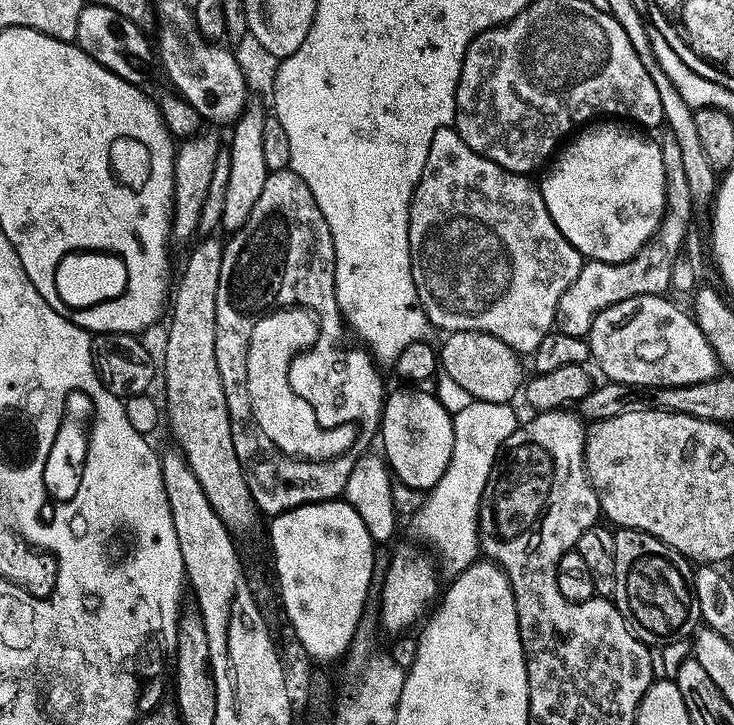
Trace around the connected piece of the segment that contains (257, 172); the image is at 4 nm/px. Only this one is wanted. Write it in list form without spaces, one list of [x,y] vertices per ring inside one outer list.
[[[255,98],[249,99],[244,108],[244,112],[234,123],[232,132],[232,149],[228,152],[228,169],[226,175],[228,177],[228,185],[226,186],[226,194],[222,201],[222,209],[220,220],[224,223],[225,233],[231,234],[240,229],[246,222],[246,218],[250,218],[250,210],[254,210],[254,202],[258,202],[258,194],[262,194],[262,190],[266,186],[266,178],[270,171],[268,165],[268,156],[264,153],[264,136],[260,131],[264,128],[264,104]]]

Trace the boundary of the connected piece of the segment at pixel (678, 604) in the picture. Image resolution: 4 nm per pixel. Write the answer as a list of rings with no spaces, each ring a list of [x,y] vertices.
[[[620,528],[614,543],[614,607],[634,629],[637,641],[663,646],[691,637],[701,623],[693,582],[672,584],[672,580],[693,580],[693,569],[685,556],[678,551],[670,554],[670,545],[641,528]]]

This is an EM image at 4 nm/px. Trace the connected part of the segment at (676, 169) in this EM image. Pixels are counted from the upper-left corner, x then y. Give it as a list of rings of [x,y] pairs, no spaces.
[[[663,127],[656,141],[661,146],[666,172],[665,207],[667,212],[661,220],[660,231],[652,236],[642,251],[637,252],[628,262],[622,264],[604,263],[601,260],[588,260],[580,269],[578,278],[572,283],[556,307],[556,320],[559,331],[572,337],[587,337],[592,328],[594,316],[606,306],[624,301],[632,296],[650,294],[665,295],[672,285],[673,270],[679,265],[684,242],[688,236],[688,222],[692,218],[696,199],[690,190],[686,176],[685,162],[678,138],[669,127]]]

